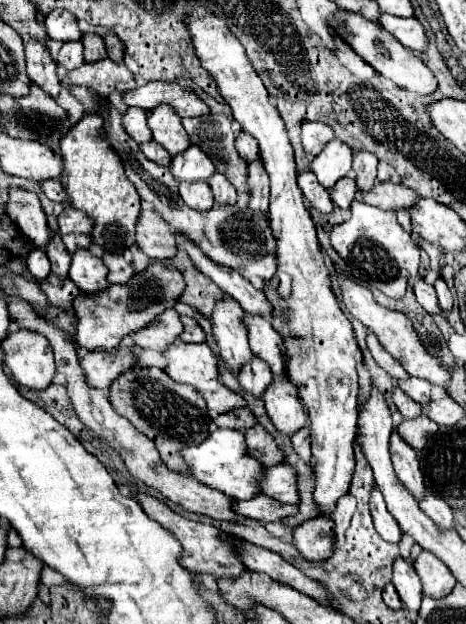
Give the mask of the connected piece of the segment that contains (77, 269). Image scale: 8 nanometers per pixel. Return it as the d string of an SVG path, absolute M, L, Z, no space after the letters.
M79 250L73 254L69 276L77 284L77 288L85 294L95 294L101 292L103 288L109 288L107 266L101 262L101 258L93 256L89 250Z

